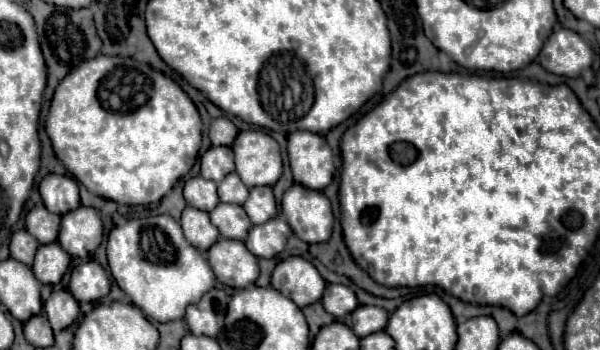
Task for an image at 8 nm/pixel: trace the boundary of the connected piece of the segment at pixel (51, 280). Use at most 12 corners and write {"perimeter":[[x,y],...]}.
{"perimeter":[[57,242],[37,250],[33,274],[41,284],[59,284],[69,254]]}

